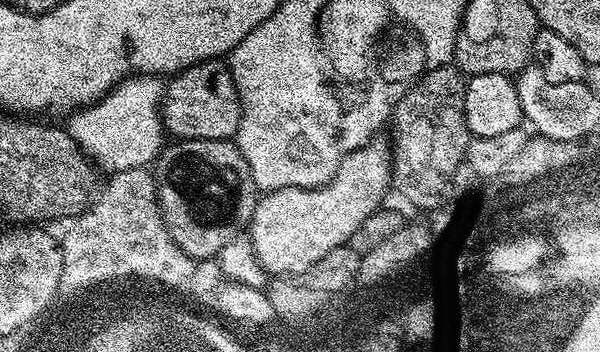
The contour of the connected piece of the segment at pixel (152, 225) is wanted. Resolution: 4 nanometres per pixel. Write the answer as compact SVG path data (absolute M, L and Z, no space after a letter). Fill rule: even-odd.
M120 168L113 174L116 175L105 186L103 183L90 205L75 215L71 223L73 226L68 230L72 239L60 247L64 257L64 290L80 290L80 286L88 286L88 282L100 282L100 278L112 278L112 274L152 274L152 278L164 278L164 282L180 282L187 270L198 270L197 263L189 254L184 254L178 244L174 244L166 228L160 206L156 202L155 177L144 168Z

